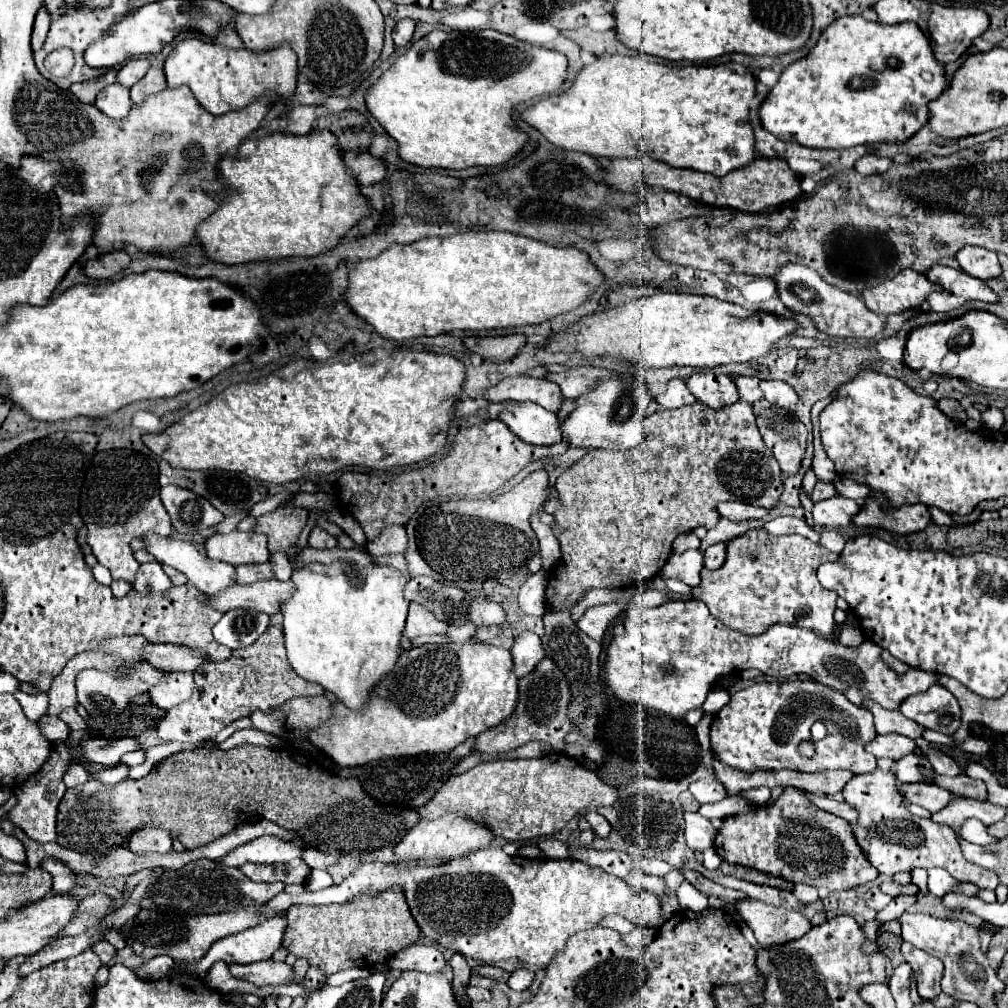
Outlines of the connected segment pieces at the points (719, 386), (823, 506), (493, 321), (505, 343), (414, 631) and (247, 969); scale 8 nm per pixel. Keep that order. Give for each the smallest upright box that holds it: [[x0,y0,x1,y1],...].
[[686,370,738,408],[812,496,860,528],[346,232,604,342],[464,334,526,364],[404,602,448,638],[230,960,296,986]]

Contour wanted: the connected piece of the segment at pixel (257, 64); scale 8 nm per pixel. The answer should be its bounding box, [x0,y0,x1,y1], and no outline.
[164,38,296,114]

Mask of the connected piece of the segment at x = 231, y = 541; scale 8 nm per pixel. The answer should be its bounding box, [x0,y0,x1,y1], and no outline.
[206,530,270,566]

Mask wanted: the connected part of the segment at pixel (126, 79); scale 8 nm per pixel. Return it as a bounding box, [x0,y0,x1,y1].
[118,58,150,88]

